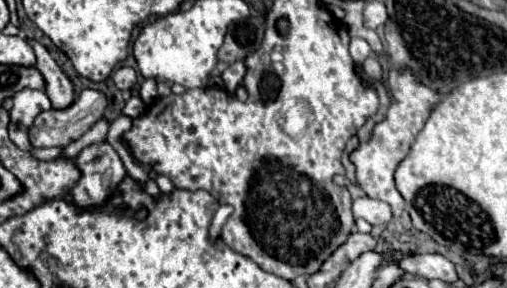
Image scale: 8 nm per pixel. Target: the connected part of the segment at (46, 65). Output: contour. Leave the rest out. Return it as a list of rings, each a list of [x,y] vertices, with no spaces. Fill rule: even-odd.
[[[27,39],[27,41],[29,41],[29,45],[33,47],[33,51],[37,55],[35,67],[41,71],[41,75],[47,83],[45,93],[47,93],[47,97],[51,97],[53,107],[61,109],[61,107],[71,105],[71,101],[75,99],[75,92],[71,81],[67,79],[67,75],[59,69],[59,65],[57,65],[46,47],[43,47],[41,43],[37,43],[35,39]]]

